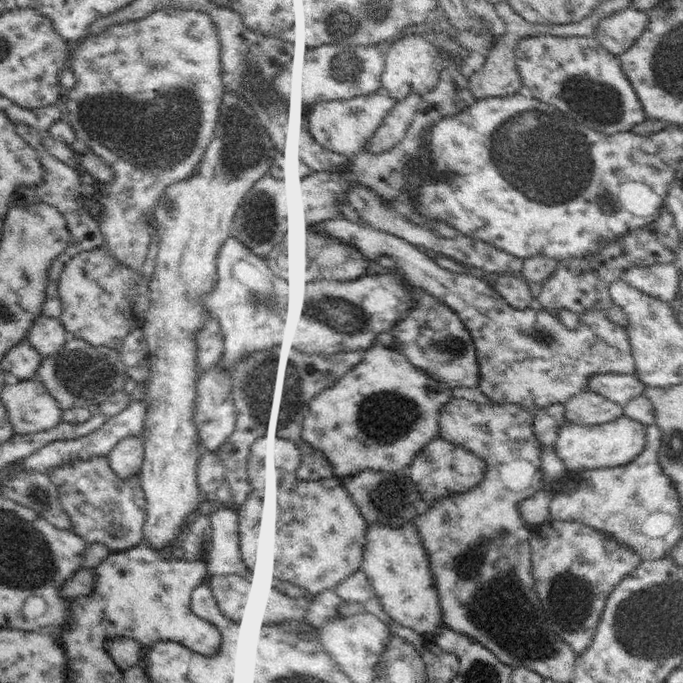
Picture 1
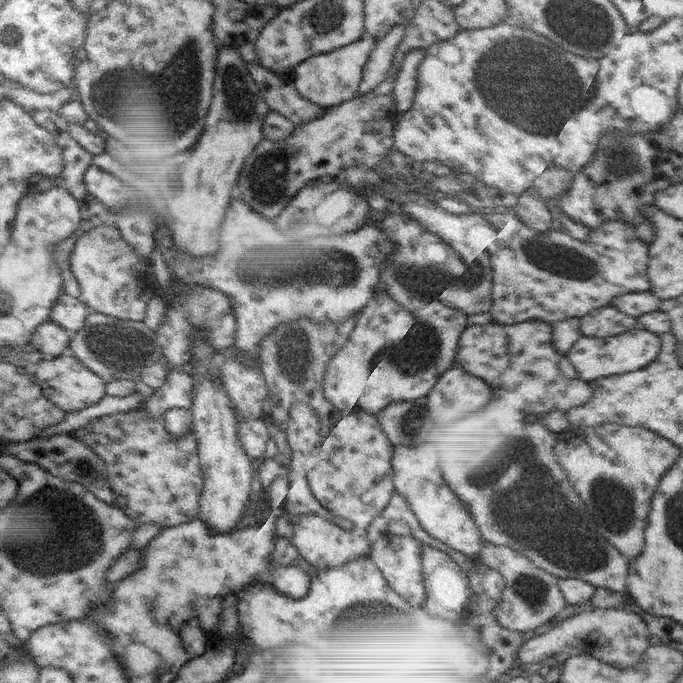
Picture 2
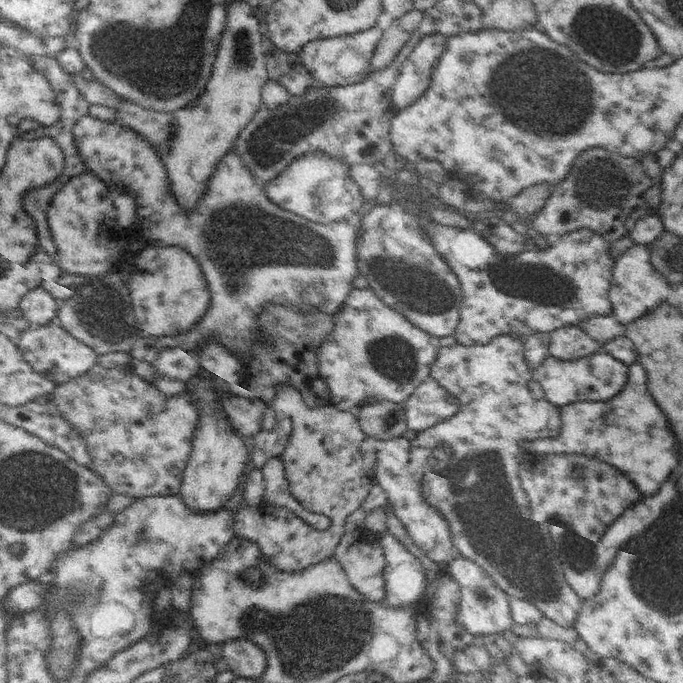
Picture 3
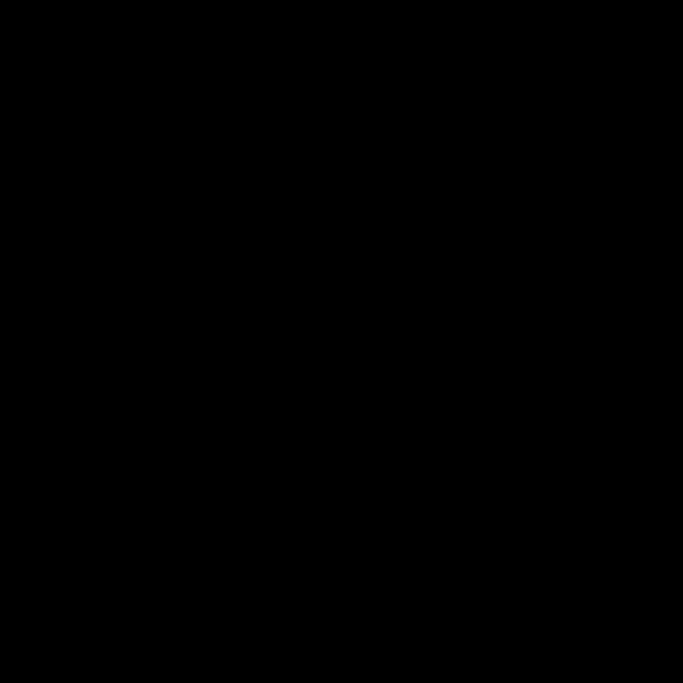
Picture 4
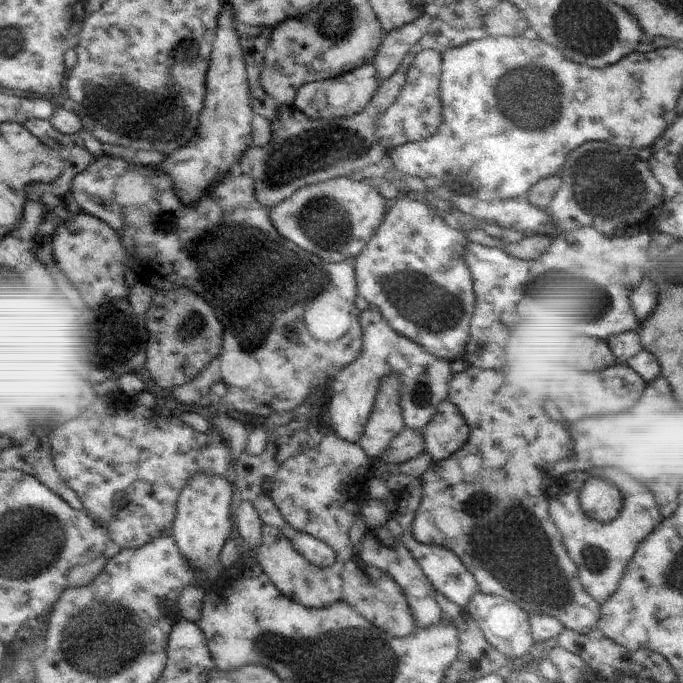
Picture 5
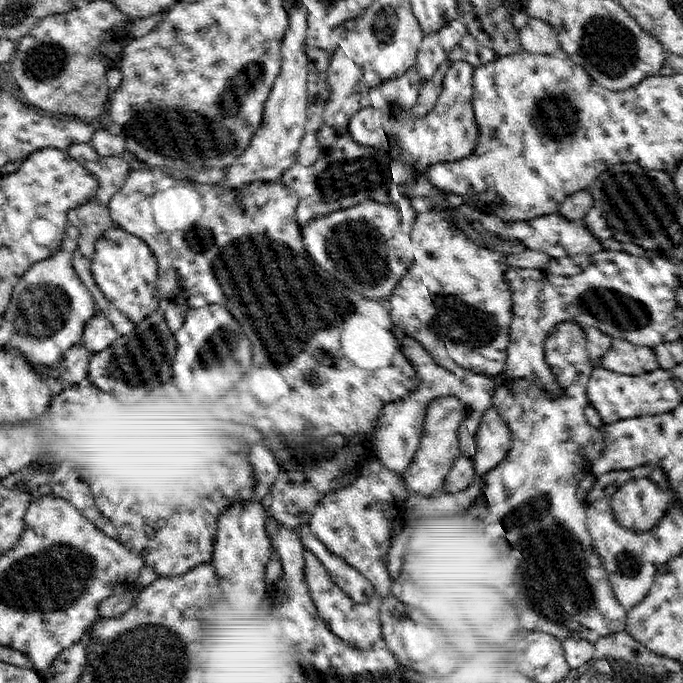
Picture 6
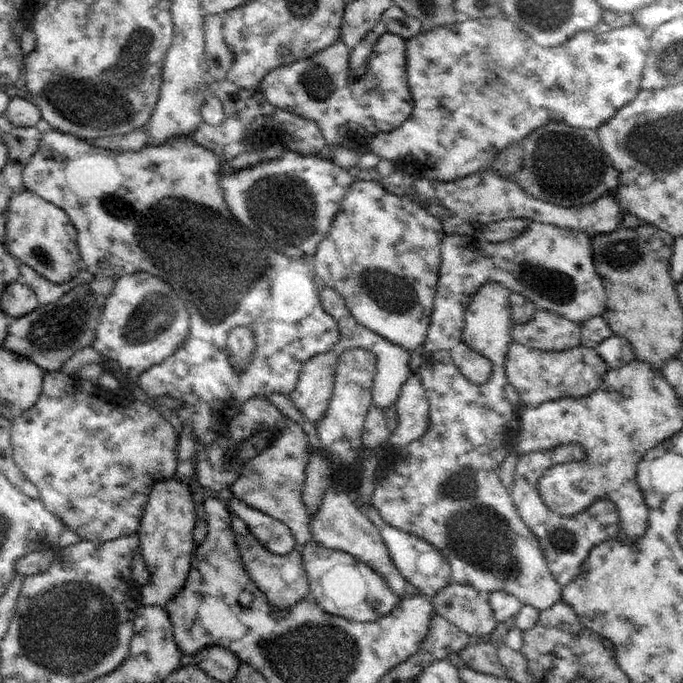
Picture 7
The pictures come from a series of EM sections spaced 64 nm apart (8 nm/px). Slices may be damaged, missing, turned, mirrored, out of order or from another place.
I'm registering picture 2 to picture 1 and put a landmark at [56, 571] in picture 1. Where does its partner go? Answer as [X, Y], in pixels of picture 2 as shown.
[111, 552]

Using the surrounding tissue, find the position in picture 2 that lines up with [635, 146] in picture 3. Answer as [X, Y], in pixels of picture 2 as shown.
[644, 113]

